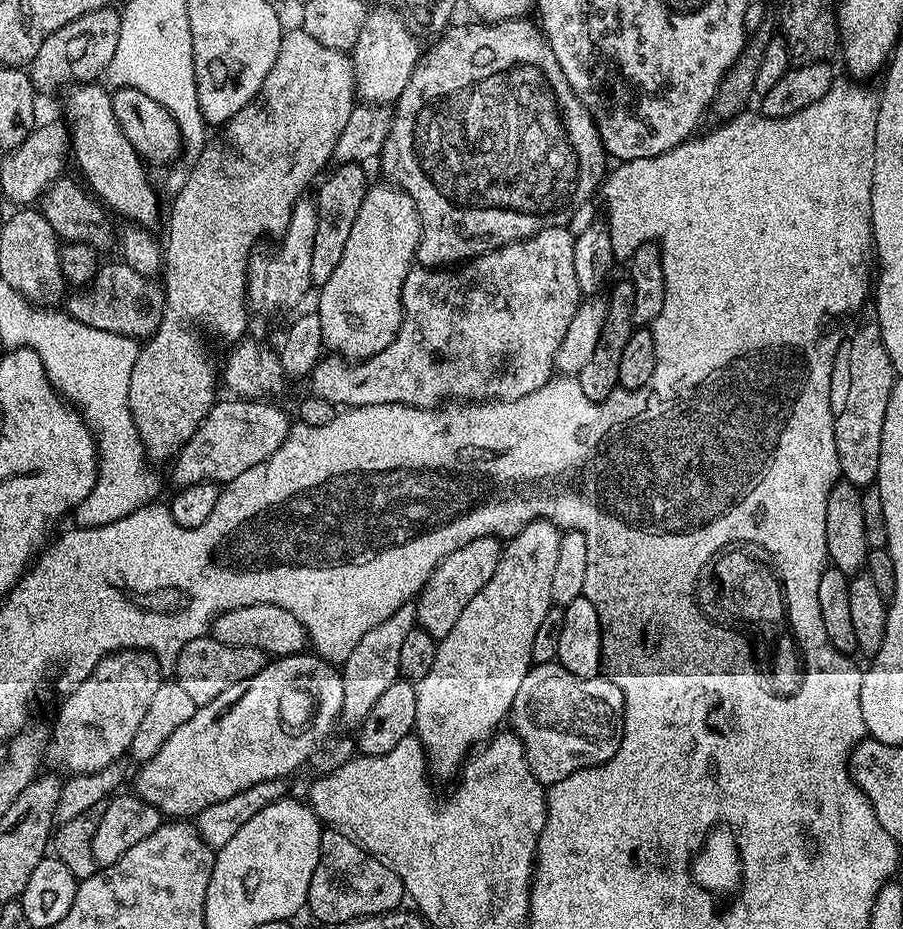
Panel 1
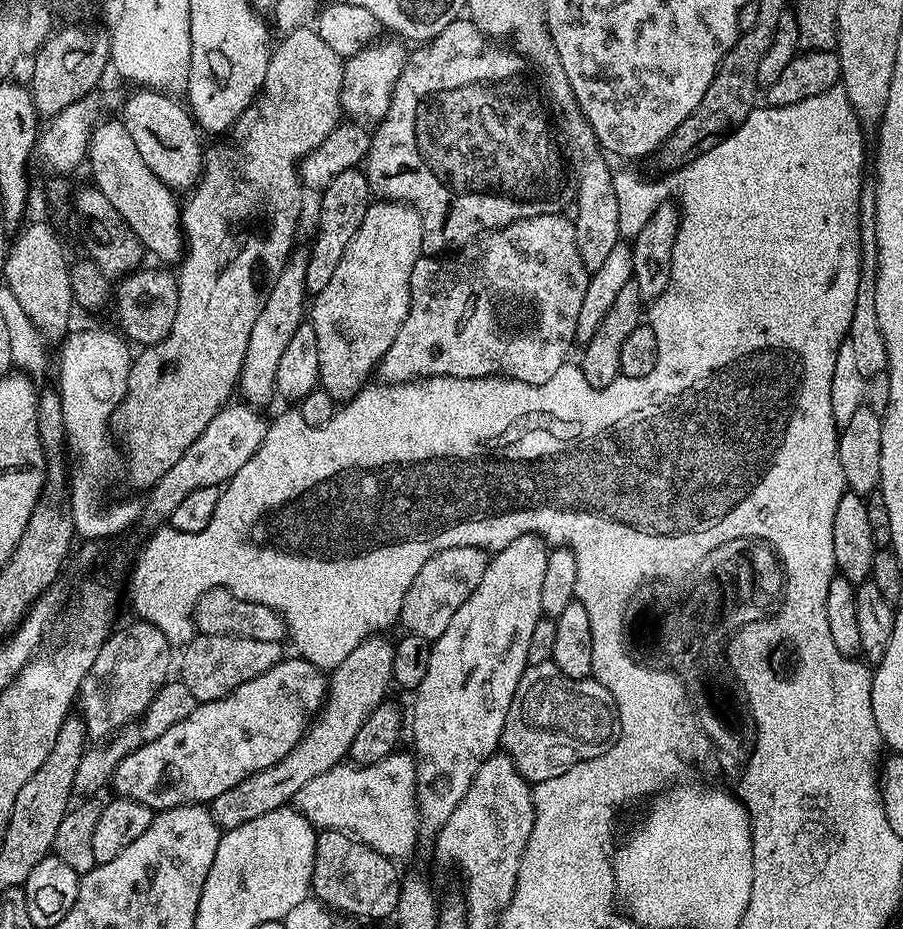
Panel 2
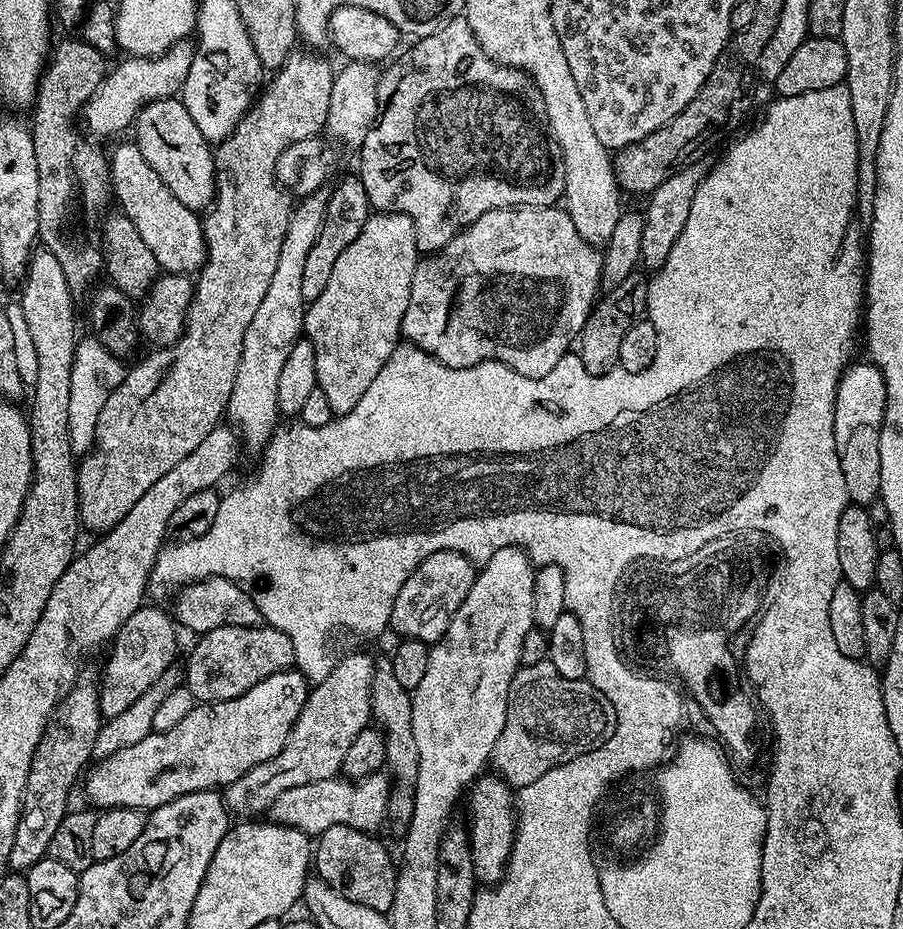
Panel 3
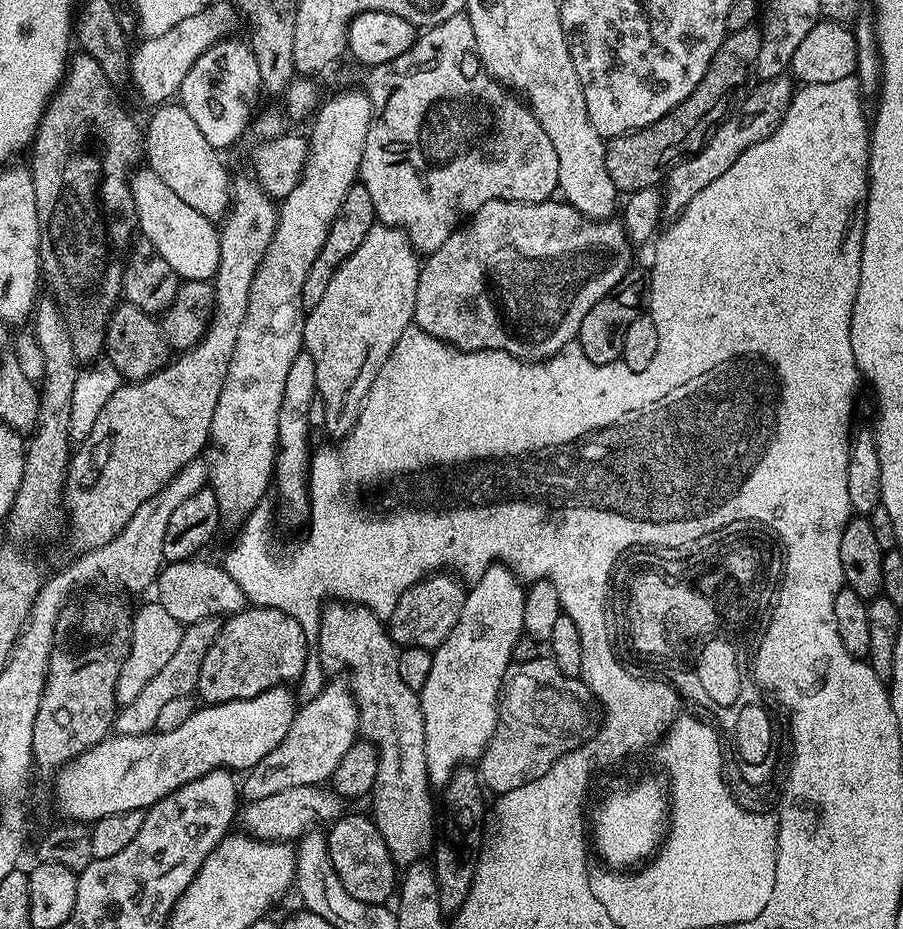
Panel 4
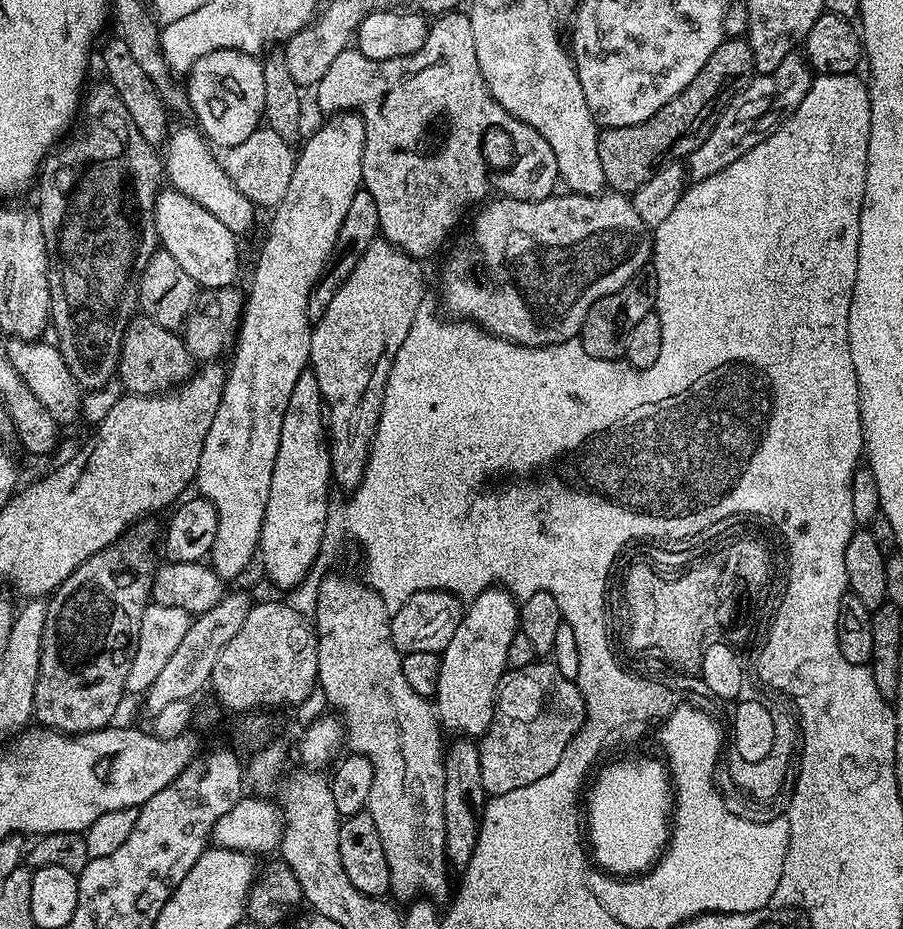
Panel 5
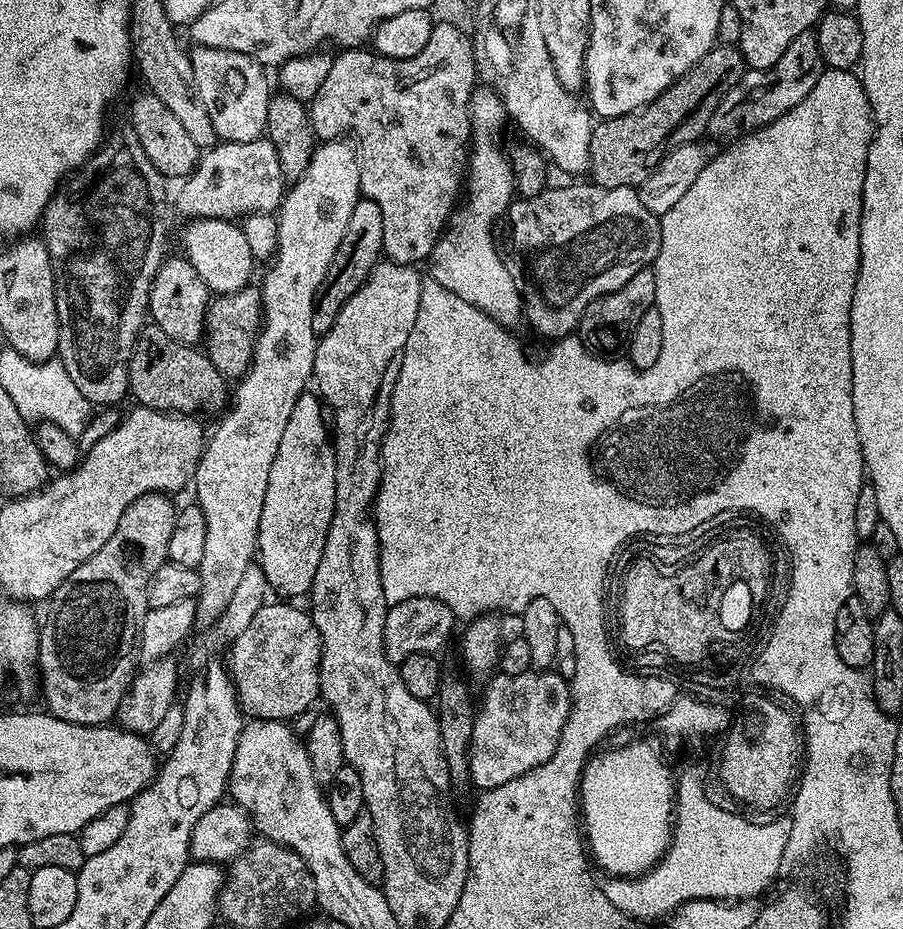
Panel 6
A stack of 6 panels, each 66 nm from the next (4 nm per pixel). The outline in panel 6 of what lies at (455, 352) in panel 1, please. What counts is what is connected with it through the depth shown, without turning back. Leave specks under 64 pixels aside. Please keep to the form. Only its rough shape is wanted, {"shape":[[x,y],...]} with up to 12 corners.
{"shape":[[591,182],[513,199],[524,316],[555,342],[655,265],[660,217]]}

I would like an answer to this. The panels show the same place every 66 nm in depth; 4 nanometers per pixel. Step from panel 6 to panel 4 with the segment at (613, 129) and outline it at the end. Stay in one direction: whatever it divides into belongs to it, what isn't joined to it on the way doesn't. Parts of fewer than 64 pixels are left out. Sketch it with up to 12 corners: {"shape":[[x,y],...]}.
{"shape":[[759,27],[729,32],[690,98],[611,137],[610,182],[657,187],[753,79]]}

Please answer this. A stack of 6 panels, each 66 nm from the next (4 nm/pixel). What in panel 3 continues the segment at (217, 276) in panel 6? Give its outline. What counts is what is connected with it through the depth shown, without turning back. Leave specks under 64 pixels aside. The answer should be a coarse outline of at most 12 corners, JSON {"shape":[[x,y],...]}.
{"shape":[[136,143],[110,152],[115,203],[161,269],[199,273],[201,217]]}

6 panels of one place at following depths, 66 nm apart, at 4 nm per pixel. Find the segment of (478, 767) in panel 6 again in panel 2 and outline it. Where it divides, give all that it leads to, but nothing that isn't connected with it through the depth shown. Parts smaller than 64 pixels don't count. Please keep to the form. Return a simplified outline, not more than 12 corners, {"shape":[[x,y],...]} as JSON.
{"shape":[[529,664],[500,742],[535,786],[606,754],[606,686]]}

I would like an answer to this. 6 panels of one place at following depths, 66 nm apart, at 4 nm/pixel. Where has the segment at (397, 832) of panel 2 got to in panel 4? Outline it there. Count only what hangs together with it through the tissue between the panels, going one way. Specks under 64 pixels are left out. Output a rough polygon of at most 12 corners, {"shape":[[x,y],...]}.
{"shape":[[311,784],[247,801],[238,824],[255,840],[296,842],[331,825],[345,801]]}

